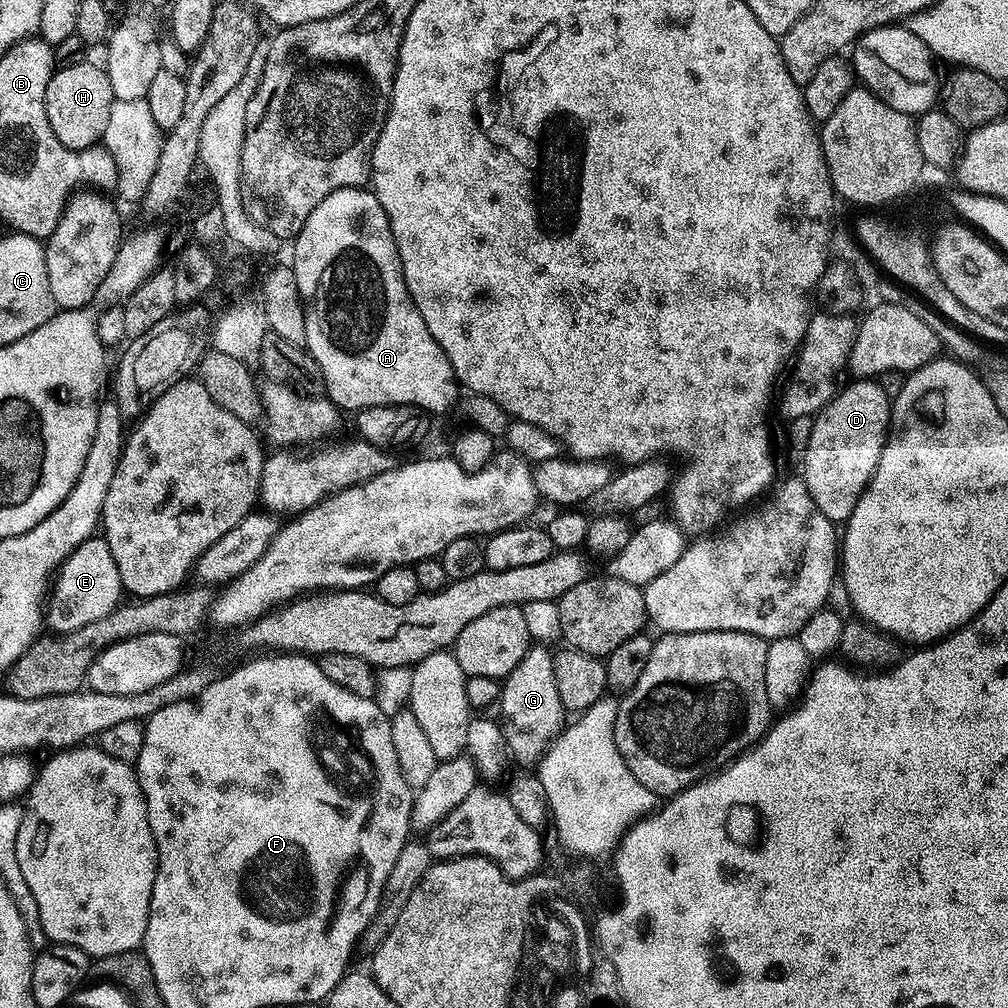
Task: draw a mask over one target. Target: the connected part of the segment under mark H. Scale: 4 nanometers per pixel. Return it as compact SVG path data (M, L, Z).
M91 62L78 66L56 68L50 78L50 86L46 86L46 118L50 118L50 130L71 152L83 153L84 148L92 148L101 143L106 134L106 122L110 119L110 106L116 101L114 90L110 86L110 78L103 67L100 68Z

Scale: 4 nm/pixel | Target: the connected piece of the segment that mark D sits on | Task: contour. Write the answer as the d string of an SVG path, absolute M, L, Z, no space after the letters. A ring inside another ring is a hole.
M856 378L839 389L832 401L815 415L810 440L802 448L804 454L804 472L802 478L808 487L810 498L814 498L814 506L826 514L826 518L833 522L847 522L858 498L872 481L874 470L878 466L878 458L884 449L885 439L890 431L892 406L882 392L875 379Z

